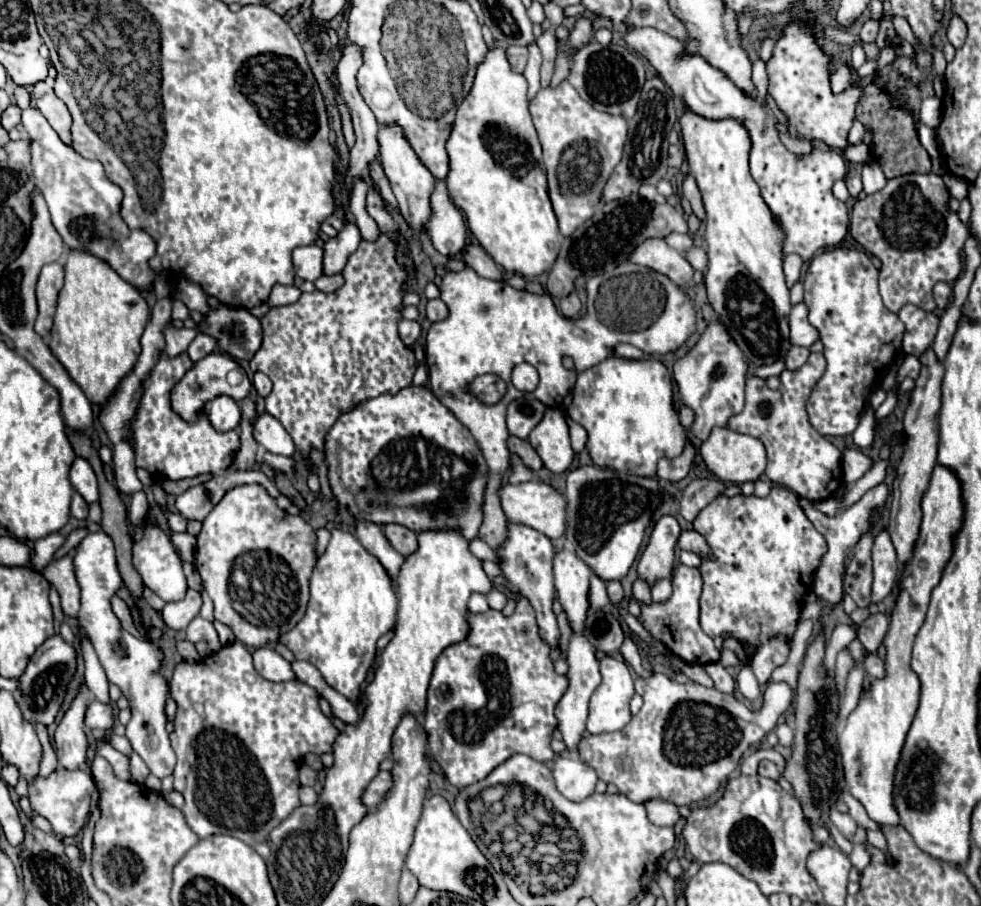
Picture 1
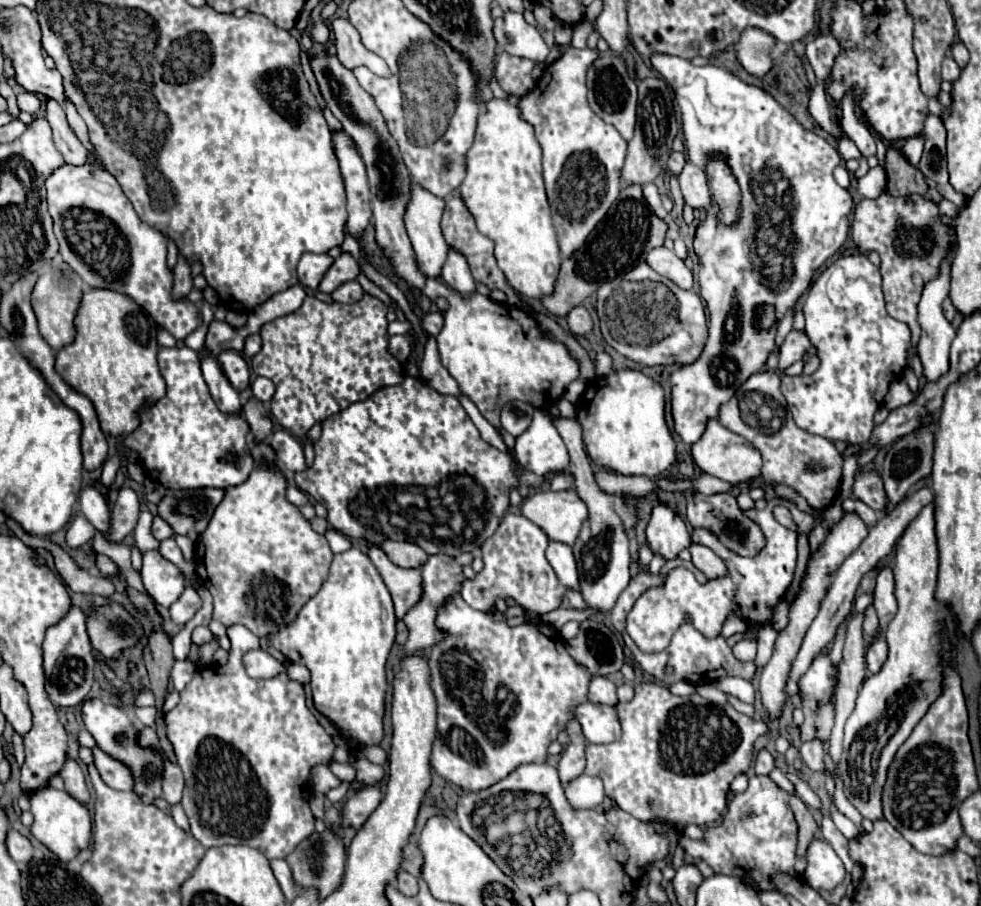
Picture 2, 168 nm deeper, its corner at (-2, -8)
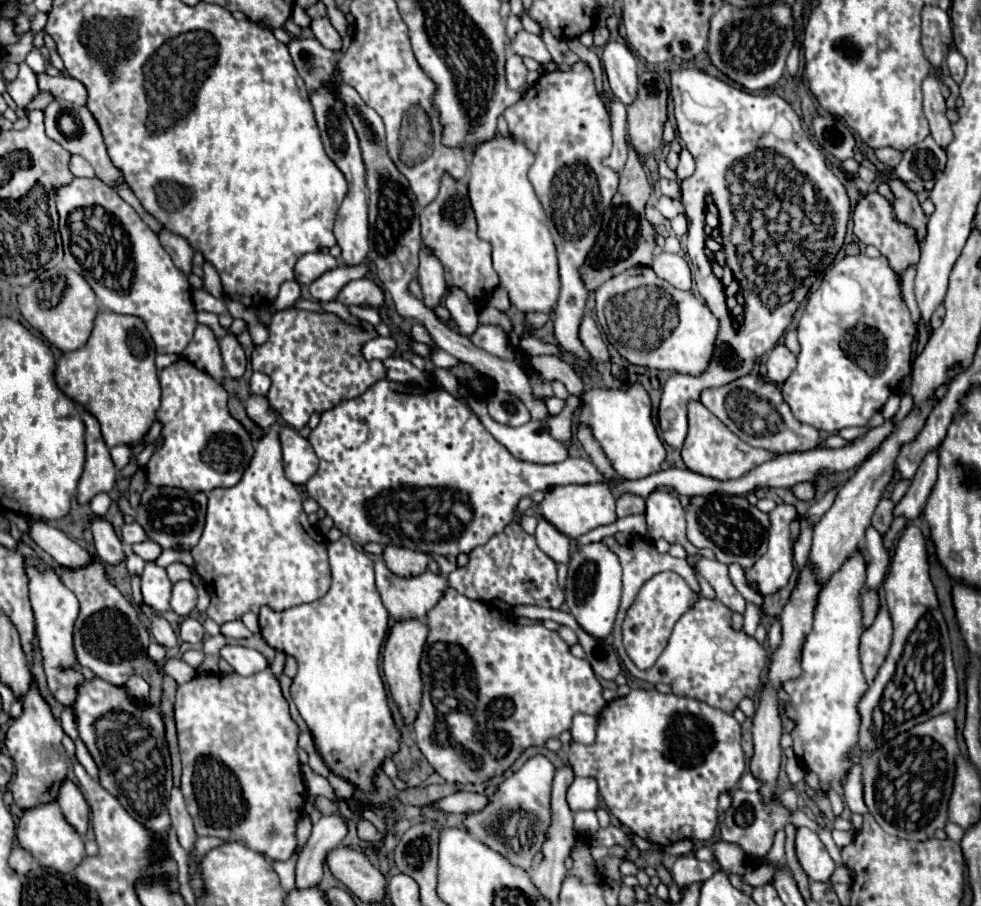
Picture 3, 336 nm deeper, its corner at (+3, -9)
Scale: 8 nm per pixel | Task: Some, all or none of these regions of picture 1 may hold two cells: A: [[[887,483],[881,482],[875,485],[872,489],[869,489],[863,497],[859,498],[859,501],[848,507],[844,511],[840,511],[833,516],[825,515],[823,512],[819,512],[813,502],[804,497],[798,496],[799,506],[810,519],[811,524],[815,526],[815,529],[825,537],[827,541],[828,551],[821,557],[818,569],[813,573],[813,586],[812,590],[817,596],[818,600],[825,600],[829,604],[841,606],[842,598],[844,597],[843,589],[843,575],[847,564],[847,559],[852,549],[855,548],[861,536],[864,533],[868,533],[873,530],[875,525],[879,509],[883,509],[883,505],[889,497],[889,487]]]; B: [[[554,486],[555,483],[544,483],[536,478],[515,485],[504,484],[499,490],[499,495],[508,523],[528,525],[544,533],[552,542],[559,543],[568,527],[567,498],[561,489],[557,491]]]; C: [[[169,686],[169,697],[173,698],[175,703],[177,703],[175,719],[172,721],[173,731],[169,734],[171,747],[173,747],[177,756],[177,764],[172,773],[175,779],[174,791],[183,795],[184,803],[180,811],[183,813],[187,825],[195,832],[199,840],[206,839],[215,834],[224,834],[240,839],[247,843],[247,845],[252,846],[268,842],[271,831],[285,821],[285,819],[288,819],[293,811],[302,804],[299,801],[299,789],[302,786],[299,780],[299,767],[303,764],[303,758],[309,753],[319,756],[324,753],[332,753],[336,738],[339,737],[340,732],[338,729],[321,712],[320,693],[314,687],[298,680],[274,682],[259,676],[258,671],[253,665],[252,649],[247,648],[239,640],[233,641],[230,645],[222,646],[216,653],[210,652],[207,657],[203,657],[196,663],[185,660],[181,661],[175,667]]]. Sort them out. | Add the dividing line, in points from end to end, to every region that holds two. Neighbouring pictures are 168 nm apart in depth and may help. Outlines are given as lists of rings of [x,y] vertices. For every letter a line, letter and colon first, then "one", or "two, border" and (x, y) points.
A: one
B: one
C: one

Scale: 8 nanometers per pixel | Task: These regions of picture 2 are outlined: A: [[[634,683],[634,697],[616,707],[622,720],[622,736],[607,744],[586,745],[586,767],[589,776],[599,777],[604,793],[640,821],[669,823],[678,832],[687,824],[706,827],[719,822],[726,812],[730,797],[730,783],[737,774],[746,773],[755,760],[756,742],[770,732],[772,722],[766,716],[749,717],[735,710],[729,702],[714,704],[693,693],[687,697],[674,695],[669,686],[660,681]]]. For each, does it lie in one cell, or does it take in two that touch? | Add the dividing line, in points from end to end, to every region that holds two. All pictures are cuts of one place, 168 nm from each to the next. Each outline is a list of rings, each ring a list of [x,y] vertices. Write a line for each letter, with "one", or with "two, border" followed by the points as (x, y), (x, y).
A: one

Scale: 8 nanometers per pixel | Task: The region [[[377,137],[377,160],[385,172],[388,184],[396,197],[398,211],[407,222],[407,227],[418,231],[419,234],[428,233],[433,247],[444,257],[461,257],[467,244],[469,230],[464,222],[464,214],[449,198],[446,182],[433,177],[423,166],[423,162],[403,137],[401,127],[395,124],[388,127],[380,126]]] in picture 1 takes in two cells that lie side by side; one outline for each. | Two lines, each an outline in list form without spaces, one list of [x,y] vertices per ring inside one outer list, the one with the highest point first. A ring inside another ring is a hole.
[[[395,124],[388,127],[380,126],[377,137],[377,160],[380,161],[388,184],[396,197],[401,217],[407,222],[408,228],[418,231],[419,234],[428,233],[428,223],[433,213],[431,197],[436,189],[436,178],[415,155],[415,151],[403,137],[401,127]]]
[[[436,179],[431,202],[433,213],[428,223],[428,235],[433,247],[444,257],[461,257],[469,230],[464,222],[464,214],[451,202],[444,180]]]

